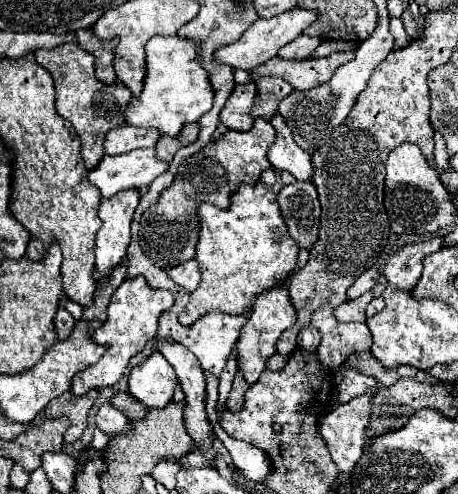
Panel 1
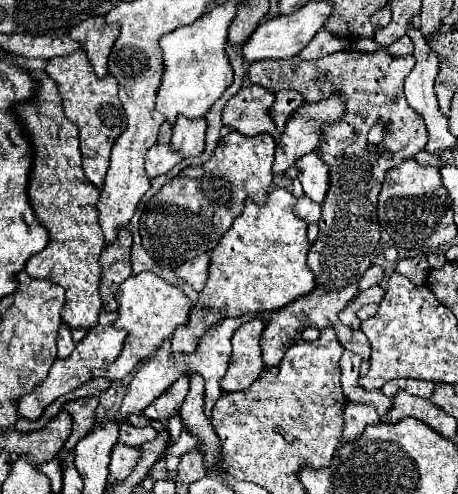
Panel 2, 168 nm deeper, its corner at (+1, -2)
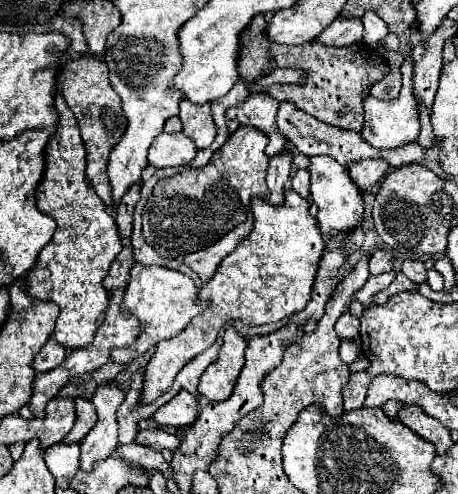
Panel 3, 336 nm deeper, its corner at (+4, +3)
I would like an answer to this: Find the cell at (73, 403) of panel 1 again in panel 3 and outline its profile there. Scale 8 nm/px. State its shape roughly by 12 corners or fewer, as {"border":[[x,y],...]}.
{"border":[[74,398],[76,422],[66,444],[80,442],[96,422],[90,400]]}

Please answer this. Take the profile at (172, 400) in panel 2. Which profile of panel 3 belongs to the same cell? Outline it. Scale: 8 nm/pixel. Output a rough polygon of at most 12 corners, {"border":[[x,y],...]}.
{"border":[[180,390],[152,418],[184,428],[198,416],[196,398]]}

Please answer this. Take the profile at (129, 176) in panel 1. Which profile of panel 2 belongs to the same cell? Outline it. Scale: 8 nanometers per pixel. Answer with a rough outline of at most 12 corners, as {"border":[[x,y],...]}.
{"border":[[169,143],[147,151],[149,177],[165,175],[183,157]]}

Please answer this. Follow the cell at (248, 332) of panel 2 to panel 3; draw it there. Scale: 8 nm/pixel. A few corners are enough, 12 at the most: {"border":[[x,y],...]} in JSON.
{"border":[[226,328],[218,360],[200,378],[198,392],[214,402],[232,394],[248,340]]}

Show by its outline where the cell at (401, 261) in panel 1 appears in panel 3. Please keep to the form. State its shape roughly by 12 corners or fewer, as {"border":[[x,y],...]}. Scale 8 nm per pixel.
{"border":[[404,260],[404,272],[414,284],[426,282],[422,260]]}

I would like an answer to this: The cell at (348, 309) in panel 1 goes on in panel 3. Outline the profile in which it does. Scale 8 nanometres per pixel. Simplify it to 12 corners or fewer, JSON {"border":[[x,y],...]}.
{"border":[[394,272],[370,276],[354,298],[368,306],[380,290],[390,286]]}

